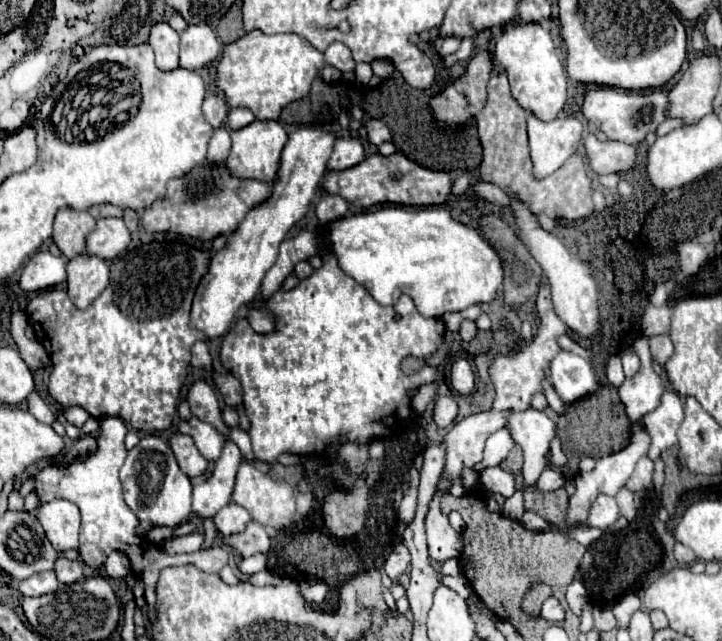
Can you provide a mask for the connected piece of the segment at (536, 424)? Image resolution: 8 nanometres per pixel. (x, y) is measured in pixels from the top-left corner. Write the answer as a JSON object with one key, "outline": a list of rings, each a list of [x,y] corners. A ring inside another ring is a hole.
{"outline":[[[521,410],[515,414],[507,414],[507,426],[513,440],[523,448],[523,476],[527,484],[533,484],[543,468],[545,454],[549,450],[549,442],[555,434],[555,422],[541,410]]]}

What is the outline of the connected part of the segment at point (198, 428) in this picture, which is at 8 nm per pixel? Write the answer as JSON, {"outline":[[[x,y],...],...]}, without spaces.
{"outline":[[[191,416],[189,420],[181,420],[177,428],[179,428],[181,434],[189,434],[195,440],[197,448],[201,450],[201,454],[207,460],[217,460],[219,458],[219,454],[221,454],[221,450],[225,446],[223,444],[225,438],[213,426],[209,426],[205,422],[201,422],[199,418]]]}

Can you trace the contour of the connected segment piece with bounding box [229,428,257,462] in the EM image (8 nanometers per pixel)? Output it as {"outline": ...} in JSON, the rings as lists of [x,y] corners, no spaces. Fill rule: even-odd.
{"outline":[[[231,428],[229,438],[231,438],[237,446],[239,446],[241,454],[243,454],[243,458],[245,458],[247,462],[255,462],[255,460],[257,460],[257,458],[255,458],[255,454],[253,454],[253,450],[251,450],[251,440],[249,440],[249,434],[247,434],[245,430],[241,430],[241,428]]]}

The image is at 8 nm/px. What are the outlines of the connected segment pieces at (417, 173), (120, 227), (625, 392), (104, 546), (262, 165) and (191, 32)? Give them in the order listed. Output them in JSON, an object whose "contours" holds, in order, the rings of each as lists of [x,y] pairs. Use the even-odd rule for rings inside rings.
{"contours":[[[[395,152],[391,156],[373,154],[353,168],[341,172],[329,172],[323,180],[323,192],[341,194],[357,208],[369,208],[375,204],[403,204],[403,206],[439,206],[447,200],[453,188],[453,174],[445,170],[427,170],[407,156]]],[[[99,218],[95,230],[87,236],[87,254],[103,260],[115,260],[131,242],[129,230],[121,218]]],[[[647,336],[637,338],[633,342],[633,350],[641,358],[641,368],[635,376],[625,378],[625,382],[619,386],[619,400],[623,402],[623,408],[629,420],[635,422],[635,420],[641,420],[647,412],[657,408],[663,392],[663,382],[653,372]]],[[[103,418],[103,422],[100,422],[100,429],[95,454],[91,454],[83,462],[71,462],[69,468],[65,468],[65,470],[59,470],[57,466],[49,466],[49,468],[43,468],[41,472],[37,472],[37,476],[35,476],[37,494],[39,494],[41,502],[51,502],[55,498],[75,502],[81,510],[81,520],[83,520],[81,538],[79,538],[79,554],[81,554],[83,562],[91,568],[99,568],[101,564],[105,564],[107,556],[113,550],[125,552],[131,560],[133,574],[145,582],[147,608],[155,610],[155,606],[157,606],[155,586],[157,586],[157,578],[163,568],[191,564],[191,566],[199,566],[199,570],[203,570],[207,574],[217,574],[227,564],[229,550],[227,550],[227,546],[215,546],[215,548],[199,550],[199,552],[185,554],[185,556],[181,556],[181,554],[169,556],[169,554],[161,552],[159,546],[153,546],[153,544],[145,542],[145,538],[137,536],[135,526],[139,520],[131,512],[131,508],[125,504],[121,480],[119,480],[119,470],[127,458],[127,450],[125,450],[127,426],[121,418]]],[[[267,120],[267,122],[253,122],[241,130],[231,132],[231,154],[227,158],[227,168],[235,178],[247,178],[247,180],[259,180],[259,182],[273,182],[279,166],[279,154],[287,142],[287,132],[279,122]]],[[[207,24],[189,26],[181,34],[179,66],[187,70],[201,70],[221,54],[221,44]]]]}

